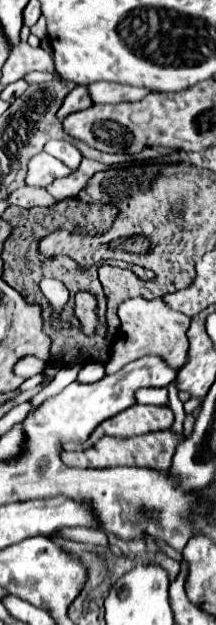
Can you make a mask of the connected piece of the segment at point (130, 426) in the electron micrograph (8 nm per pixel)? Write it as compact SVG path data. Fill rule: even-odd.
M131 405L129 409L121 411L121 415L115 415L113 419L107 419L105 423L101 423L93 431L93 435L85 443L81 443L81 447L91 447L105 435L127 439L149 431L163 431L163 429L169 429L173 421L175 421L175 415L167 405L163 407Z

